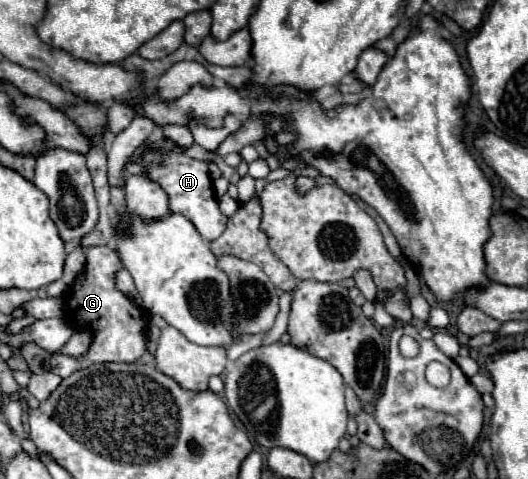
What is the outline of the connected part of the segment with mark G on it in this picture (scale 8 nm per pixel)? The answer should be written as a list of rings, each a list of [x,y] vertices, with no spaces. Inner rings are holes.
[[[107,246],[85,250],[87,264],[65,296],[65,320],[75,328],[87,328],[95,334],[95,342],[87,352],[91,362],[135,362],[145,354],[147,312],[135,306],[125,294],[115,288],[115,272],[121,268],[119,256]]]

